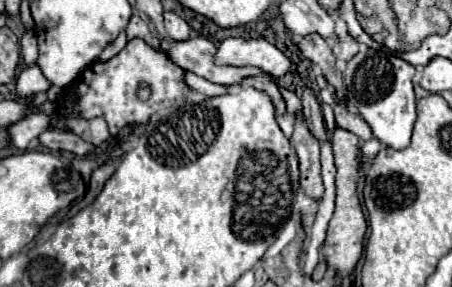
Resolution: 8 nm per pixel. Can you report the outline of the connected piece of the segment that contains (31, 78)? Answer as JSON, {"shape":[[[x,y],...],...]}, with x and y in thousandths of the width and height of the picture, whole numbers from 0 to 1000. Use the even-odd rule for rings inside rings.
{"shape":[[[69,230],[64,244],[51,244],[38,265],[38,328],[46,341],[69,341],[77,334],[77,321],[100,321],[104,307],[113,307],[108,279],[95,265],[86,230]]]}

